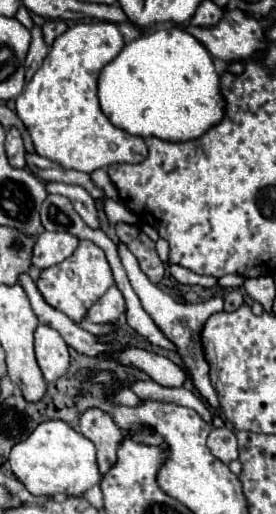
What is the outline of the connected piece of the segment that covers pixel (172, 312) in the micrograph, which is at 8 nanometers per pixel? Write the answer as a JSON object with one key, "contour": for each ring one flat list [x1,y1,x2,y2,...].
{"contour":[[120,243,120,245,118,245,118,253,120,253,122,265,124,265,126,273,128,273,128,279,130,279,130,283,132,283,132,289,136,291,136,295,138,295,140,301,142,301,144,311,152,317,152,321,154,321,156,327,164,333,164,337,176,345,176,351,178,351,178,355,182,357,182,363,186,365,186,371,188,371,188,375,190,375,194,387,200,391,200,395,206,399,206,403,208,403,210,407,218,409,220,403,218,403,218,397,216,397,214,387,210,385,208,363,206,363,206,359,204,359,202,343,200,343,200,331,202,331,204,321,206,321,210,315,214,315,214,313,218,313,218,311,224,309,224,299,222,299,222,297,212,297,212,299,202,301,202,303,196,303,196,305,178,303,172,295,160,291,152,281,148,281,148,277,140,271,136,257,126,249,126,245]]}

